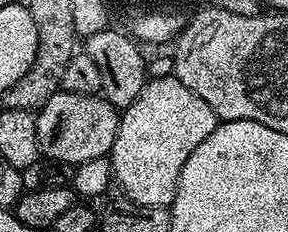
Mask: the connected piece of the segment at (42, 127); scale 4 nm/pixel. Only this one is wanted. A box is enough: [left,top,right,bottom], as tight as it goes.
[36,90,119,166]

